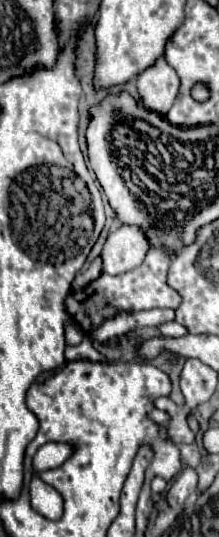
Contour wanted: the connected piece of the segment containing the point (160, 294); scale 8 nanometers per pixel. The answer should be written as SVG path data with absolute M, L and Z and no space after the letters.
M151 248L145 256L145 262L135 270L129 270L121 276L101 274L95 282L91 282L81 292L71 292L65 300L67 312L71 318L85 330L95 330L103 320L113 318L117 312L135 312L135 310L149 310L149 308L177 308L181 304L179 294L167 286L167 268L171 264L171 256L167 256L165 248L155 250Z

